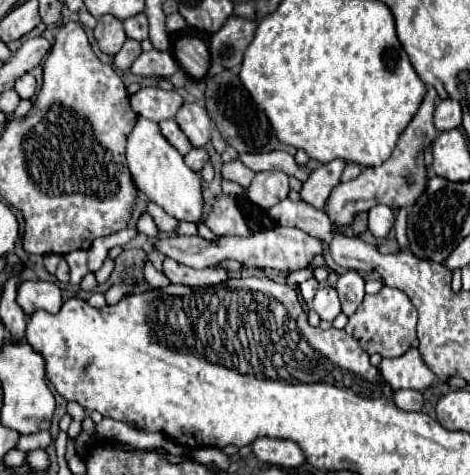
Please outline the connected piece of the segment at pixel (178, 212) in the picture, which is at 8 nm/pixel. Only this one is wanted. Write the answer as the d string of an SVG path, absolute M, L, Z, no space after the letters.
M137 118L137 124L133 128L133 132L129 134L129 140L127 140L127 166L131 170L131 176L133 176L133 182L135 186L149 198L153 200L155 204L159 204L169 216L173 216L175 220L179 222L201 222L201 216L203 216L203 194L201 194L201 178L197 172L193 172L185 162L183 162L183 156L161 136L159 132L159 126L151 120L141 120Z

